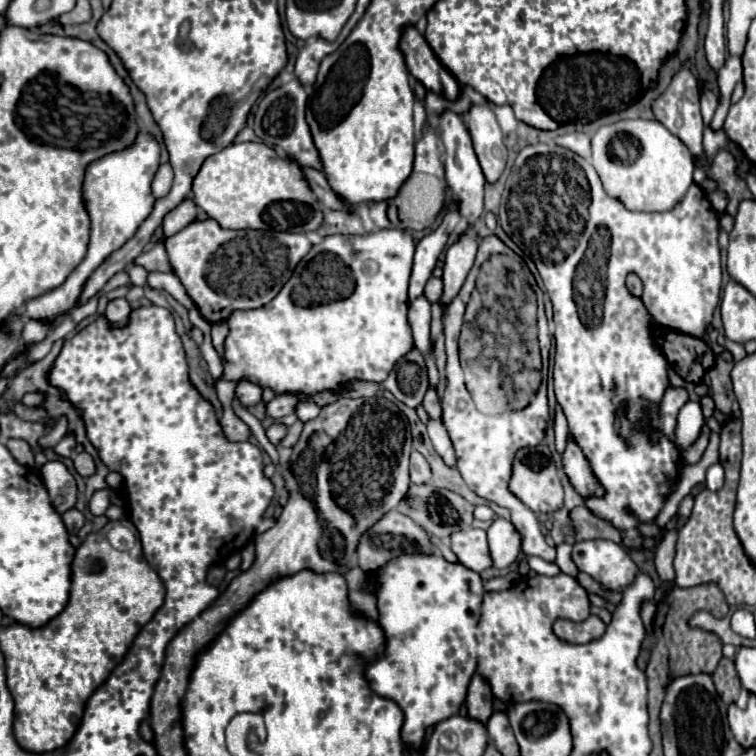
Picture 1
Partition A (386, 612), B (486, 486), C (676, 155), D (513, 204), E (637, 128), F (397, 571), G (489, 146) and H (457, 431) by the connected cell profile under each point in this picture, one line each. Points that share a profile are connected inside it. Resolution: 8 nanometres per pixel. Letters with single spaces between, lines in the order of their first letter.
A F
B H
C E
D
G

